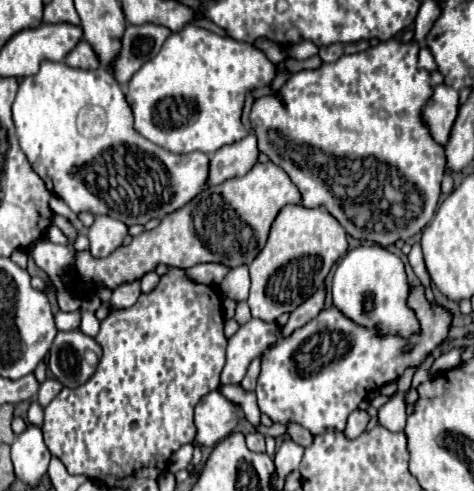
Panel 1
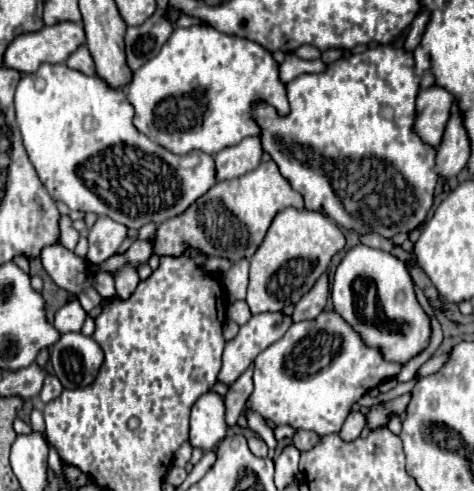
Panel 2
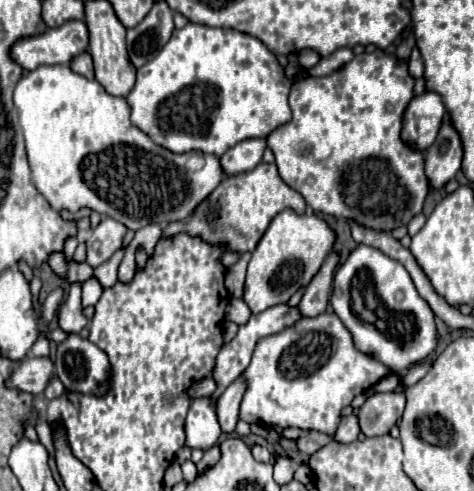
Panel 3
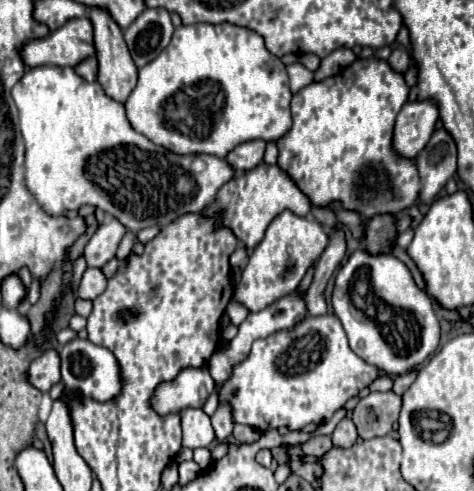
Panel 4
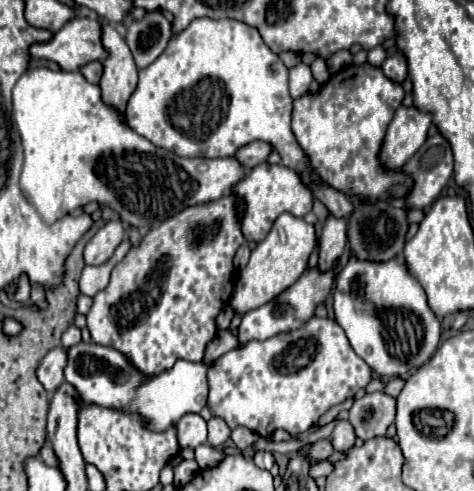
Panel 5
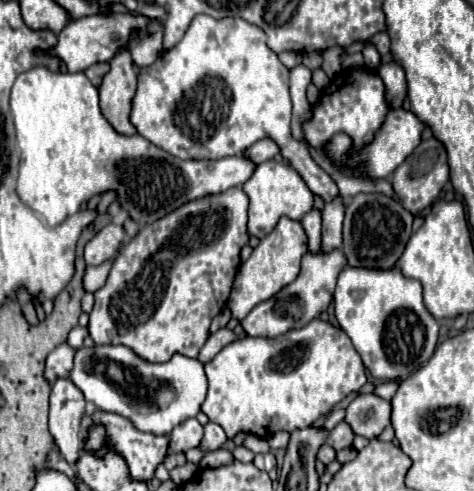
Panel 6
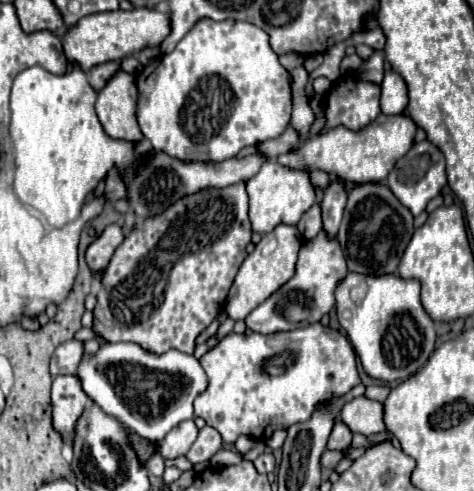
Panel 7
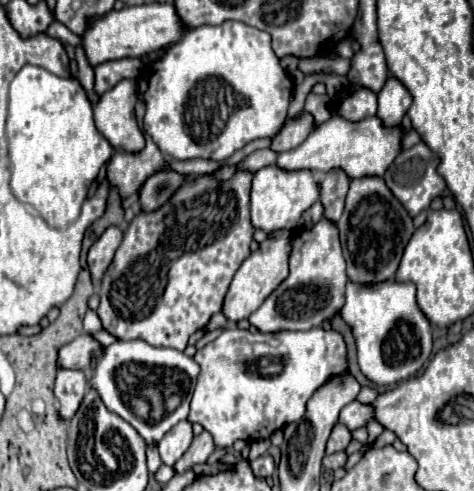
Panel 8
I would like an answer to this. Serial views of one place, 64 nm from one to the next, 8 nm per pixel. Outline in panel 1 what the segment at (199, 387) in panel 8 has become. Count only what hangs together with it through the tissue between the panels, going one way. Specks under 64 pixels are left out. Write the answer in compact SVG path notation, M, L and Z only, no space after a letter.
M422 286L410 292L408 304L422 324L422 332L412 336L412 352L402 352L404 338L380 338L378 332L368 332L368 328L352 324L352 320L334 306L322 310L316 320L310 320L290 336L280 338L260 360L256 382L256 402L260 412L272 422L296 422L312 434L324 434L326 430L342 432L348 414L356 410L370 392L398 380L408 366L420 364L426 354L434 352L438 344L444 342L452 324L450 312L440 306L432 308Z

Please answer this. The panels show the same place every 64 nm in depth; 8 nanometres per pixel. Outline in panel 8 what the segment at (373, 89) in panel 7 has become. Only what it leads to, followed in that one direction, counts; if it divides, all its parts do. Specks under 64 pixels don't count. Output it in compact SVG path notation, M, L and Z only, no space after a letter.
M352 88L350 96L338 106L338 114L346 120L362 120L376 114L376 94L366 88Z

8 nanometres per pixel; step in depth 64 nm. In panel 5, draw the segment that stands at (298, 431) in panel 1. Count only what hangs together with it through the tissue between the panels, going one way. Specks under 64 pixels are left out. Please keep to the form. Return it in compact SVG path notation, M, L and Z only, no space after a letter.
M318 440L318 442L314 442L314 446L310 450L310 458L312 460L328 460L332 456L332 452L334 452L334 448L328 440Z

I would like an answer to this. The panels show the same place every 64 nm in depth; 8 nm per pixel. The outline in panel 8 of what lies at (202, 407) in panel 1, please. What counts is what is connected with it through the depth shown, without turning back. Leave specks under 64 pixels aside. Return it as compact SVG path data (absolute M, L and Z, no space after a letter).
M182 420L180 424L176 424L176 428L172 428L170 432L164 434L164 438L158 442L158 452L162 458L162 464L172 466L192 444L192 424L188 424L186 420Z

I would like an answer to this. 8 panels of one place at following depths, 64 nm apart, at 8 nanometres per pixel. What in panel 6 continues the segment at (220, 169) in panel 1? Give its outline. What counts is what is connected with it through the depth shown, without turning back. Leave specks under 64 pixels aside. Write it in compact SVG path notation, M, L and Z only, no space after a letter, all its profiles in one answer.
M258 140L256 144L252 144L252 148L248 148L244 152L244 156L248 156L254 164L260 164L260 162L272 160L278 152L280 152L280 148L278 148L276 142L272 142L272 140Z

